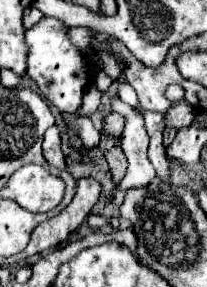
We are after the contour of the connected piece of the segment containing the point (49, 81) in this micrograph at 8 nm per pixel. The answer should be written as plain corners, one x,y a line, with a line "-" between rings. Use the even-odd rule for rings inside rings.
43,16
35,26
25,30
27,44
27,76
39,86
41,94
57,106
63,114
79,118
79,108
83,104
83,88
89,84
92,76
92,66
88,59
81,56
79,48
75,48
67,38
67,28
61,20

